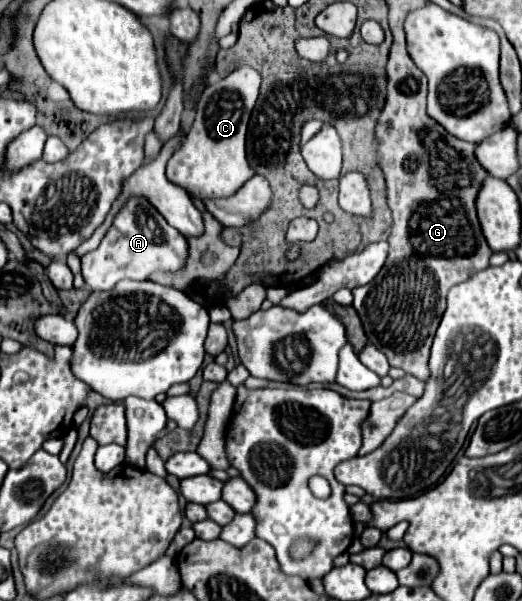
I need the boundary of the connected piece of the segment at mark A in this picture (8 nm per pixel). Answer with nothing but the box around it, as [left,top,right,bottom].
[82,196,188,290]

